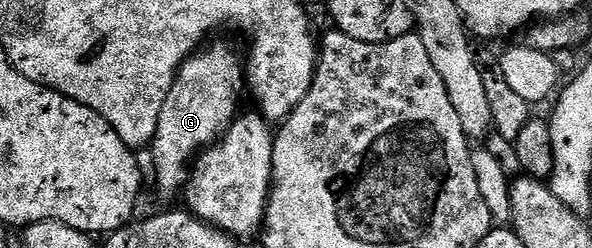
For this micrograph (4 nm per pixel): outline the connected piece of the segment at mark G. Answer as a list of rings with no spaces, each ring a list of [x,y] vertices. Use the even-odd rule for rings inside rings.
[[[217,41],[211,45],[192,53],[178,67],[171,91],[167,91],[167,99],[163,99],[163,111],[159,111],[159,123],[155,127],[151,152],[155,163],[155,184],[165,197],[173,197],[176,193],[178,196],[184,190],[191,172],[191,162],[220,138],[239,113],[237,104],[241,101],[241,89],[243,93],[247,85],[243,78],[242,54],[240,57],[225,41]]]

